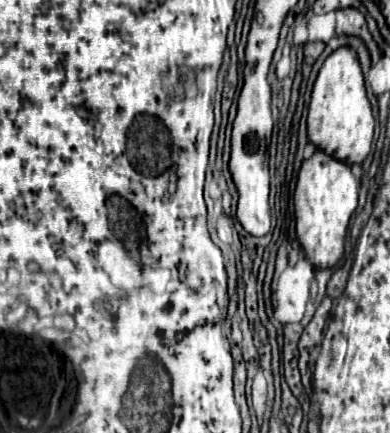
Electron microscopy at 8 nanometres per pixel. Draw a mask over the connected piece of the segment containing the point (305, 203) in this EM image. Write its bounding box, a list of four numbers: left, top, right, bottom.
[295,150,359,268]

